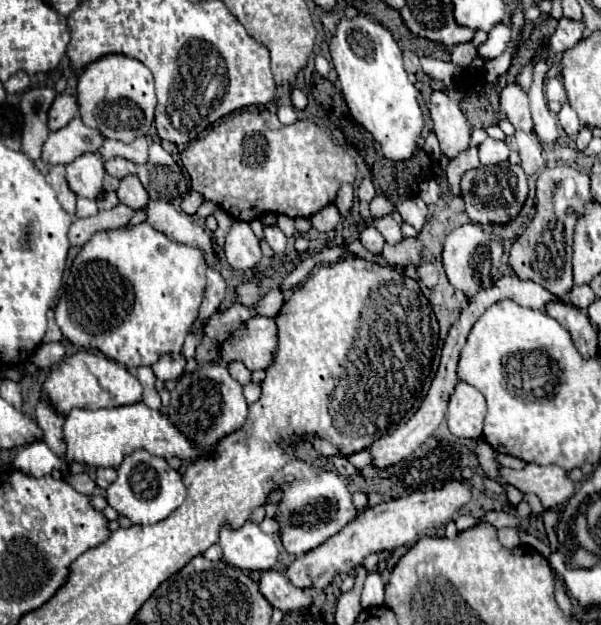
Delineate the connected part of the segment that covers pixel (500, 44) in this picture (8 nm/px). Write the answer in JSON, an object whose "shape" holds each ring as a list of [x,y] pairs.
{"shape":[[[496,24],[492,32],[488,32],[488,40],[480,44],[478,56],[482,60],[491,60],[500,56],[507,47],[510,40],[510,28],[506,24]]]}

